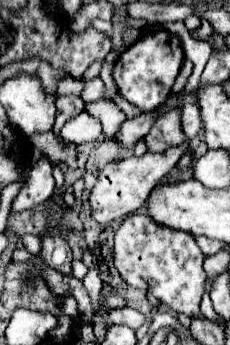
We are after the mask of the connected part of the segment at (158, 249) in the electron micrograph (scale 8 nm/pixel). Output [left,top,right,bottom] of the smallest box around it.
[114,214,206,318]

